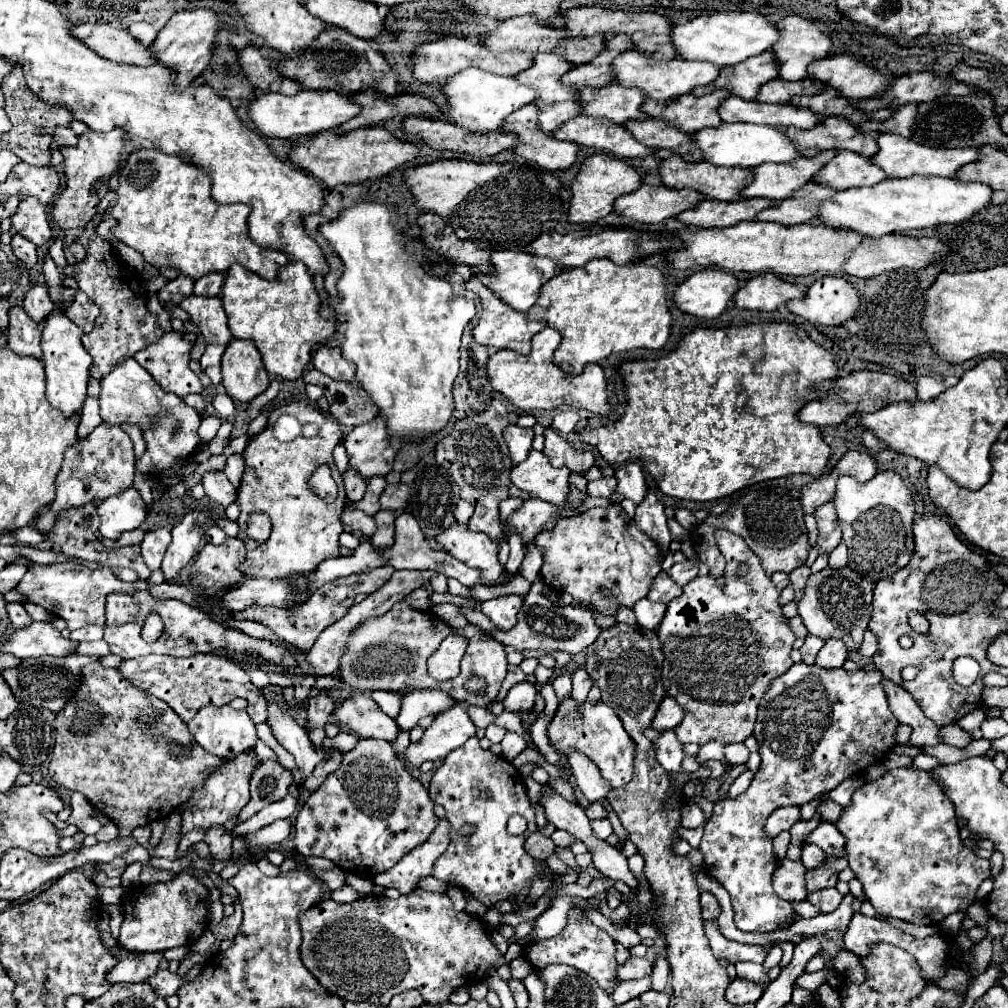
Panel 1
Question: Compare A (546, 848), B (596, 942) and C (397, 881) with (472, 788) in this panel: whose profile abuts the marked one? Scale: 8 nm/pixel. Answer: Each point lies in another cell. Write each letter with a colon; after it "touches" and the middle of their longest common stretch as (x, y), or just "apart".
A: touches (526, 849)
B: touches (556, 935)
C: touches (446, 847)

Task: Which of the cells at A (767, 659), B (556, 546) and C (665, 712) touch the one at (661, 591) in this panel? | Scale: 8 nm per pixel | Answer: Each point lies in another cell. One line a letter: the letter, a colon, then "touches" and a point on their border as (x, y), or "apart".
A: touches (677, 596)
B: touches (652, 583)
C: apart

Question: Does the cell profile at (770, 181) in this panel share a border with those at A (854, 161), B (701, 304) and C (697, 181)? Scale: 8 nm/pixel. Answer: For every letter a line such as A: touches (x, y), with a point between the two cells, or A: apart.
A: touches (823, 168)
B: apart
C: touches (749, 184)

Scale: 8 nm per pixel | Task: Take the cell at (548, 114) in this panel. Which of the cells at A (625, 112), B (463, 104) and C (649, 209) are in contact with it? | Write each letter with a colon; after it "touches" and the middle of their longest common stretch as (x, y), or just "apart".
A: touches (580, 101)
B: touches (530, 86)
C: apart

